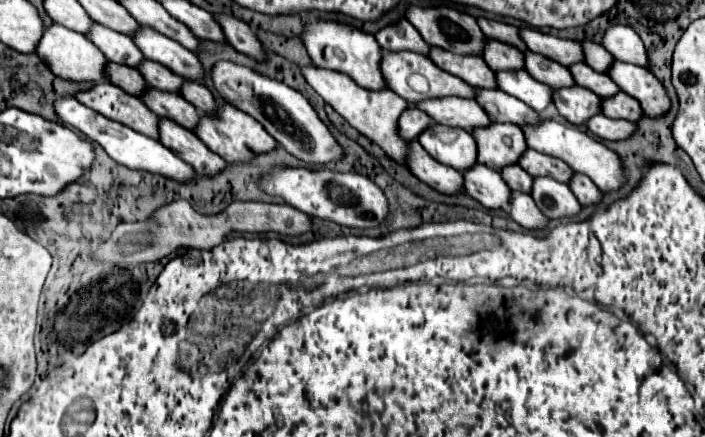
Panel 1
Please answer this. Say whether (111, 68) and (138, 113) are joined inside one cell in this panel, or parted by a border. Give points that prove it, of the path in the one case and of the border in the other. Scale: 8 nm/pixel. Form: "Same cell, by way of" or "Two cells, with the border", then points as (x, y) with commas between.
Two cells, with the border (106, 79), (112, 82), (112, 84), (119, 86), (122, 90), (128, 92), (128, 94), (133, 94), (134, 96), (140, 97)

